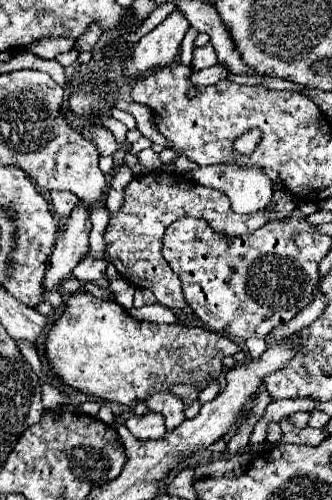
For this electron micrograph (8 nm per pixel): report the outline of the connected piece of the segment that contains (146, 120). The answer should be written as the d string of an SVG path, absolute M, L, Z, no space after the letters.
M120 98L115 101L115 104L116 108L122 109L122 111L128 111L130 115L134 115L134 119L136 119L136 123L138 123L138 131L140 131L144 137L148 137L152 143L158 143L158 145L168 147L168 141L160 135L160 131L158 131L156 125L154 125L154 115L152 115L152 111L150 111L148 105L134 103L134 101L126 103L126 101Z

